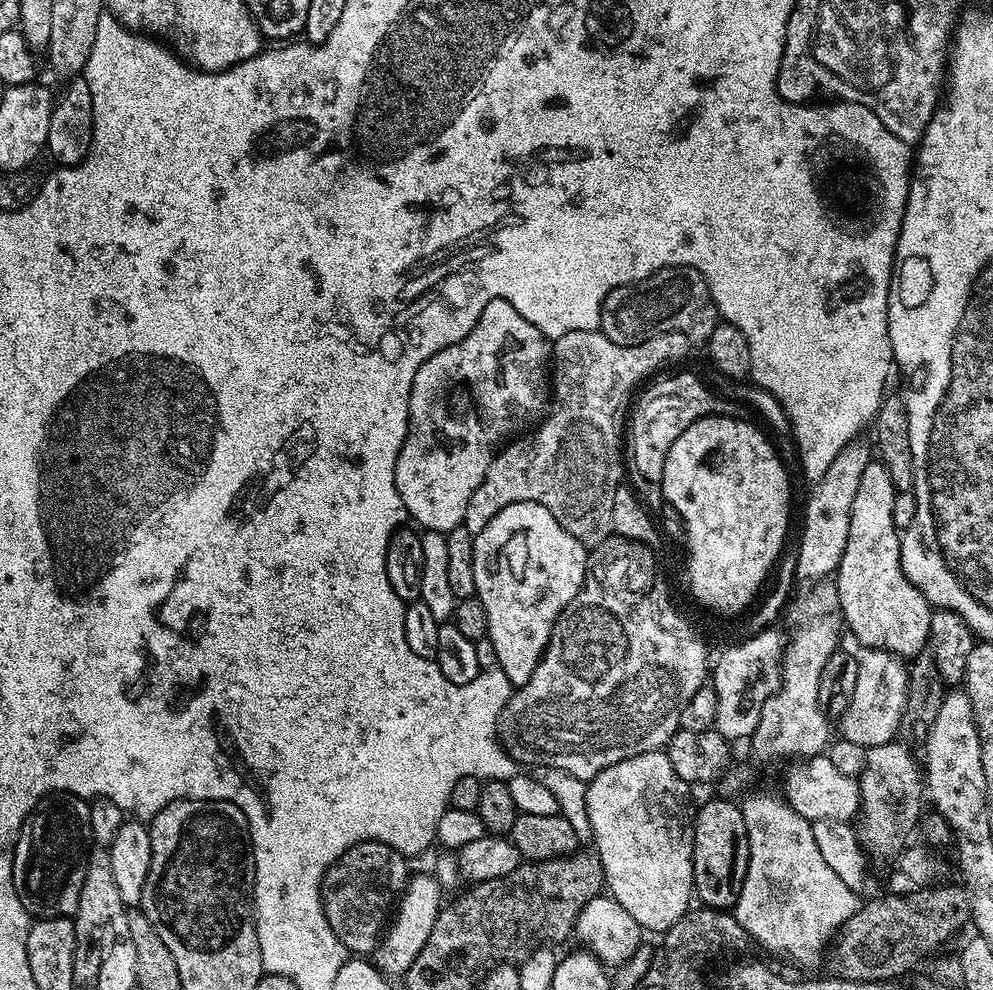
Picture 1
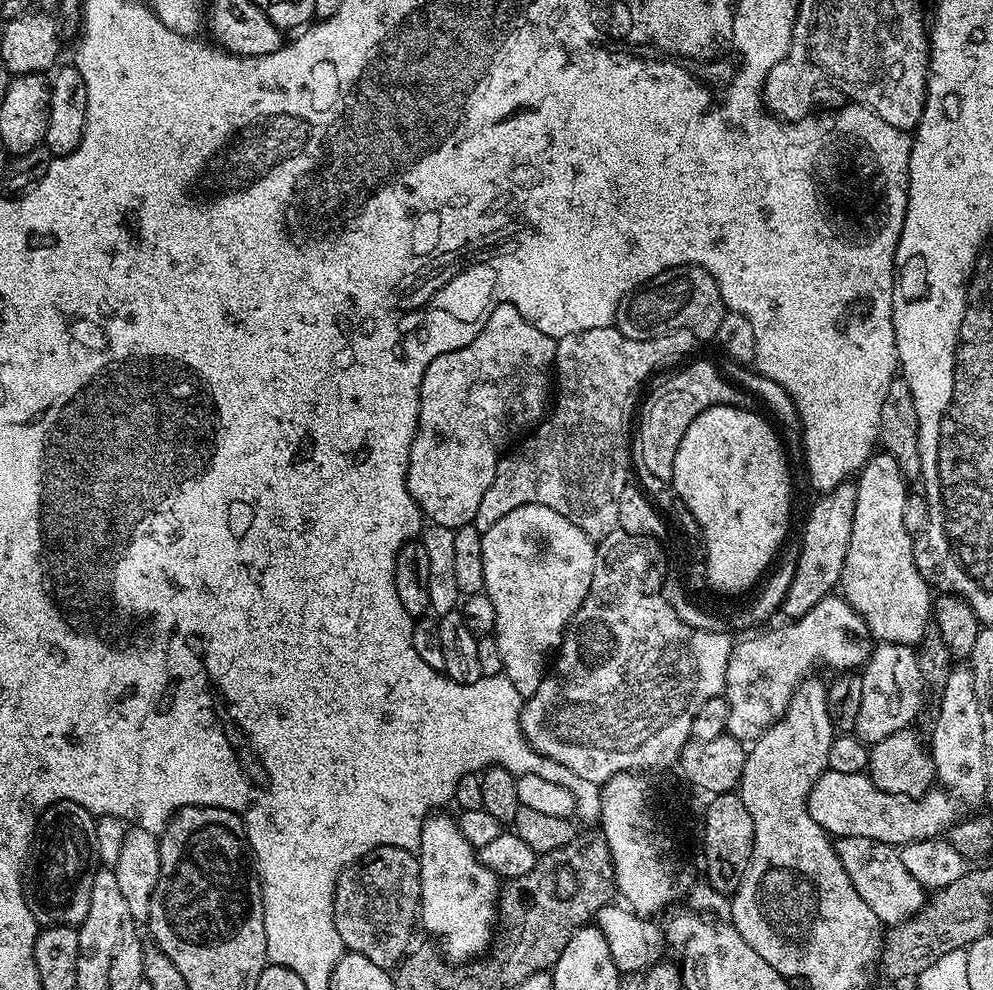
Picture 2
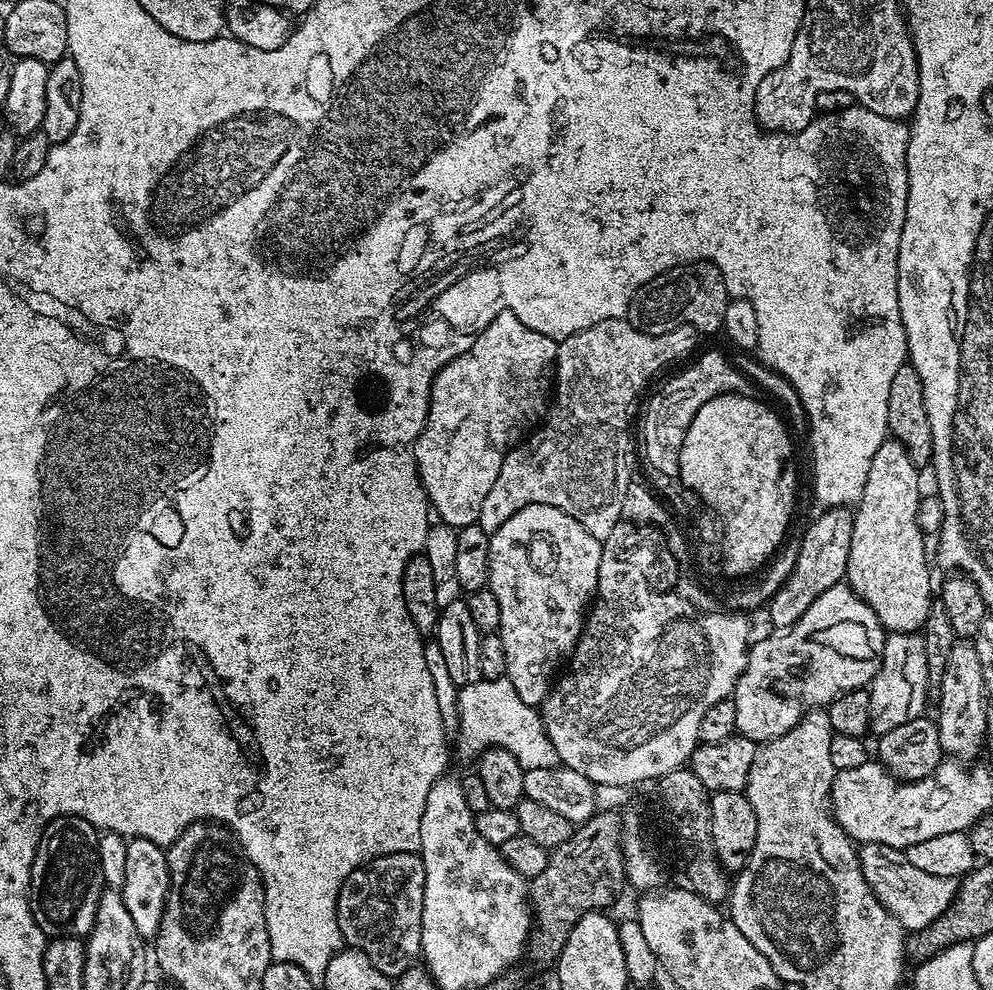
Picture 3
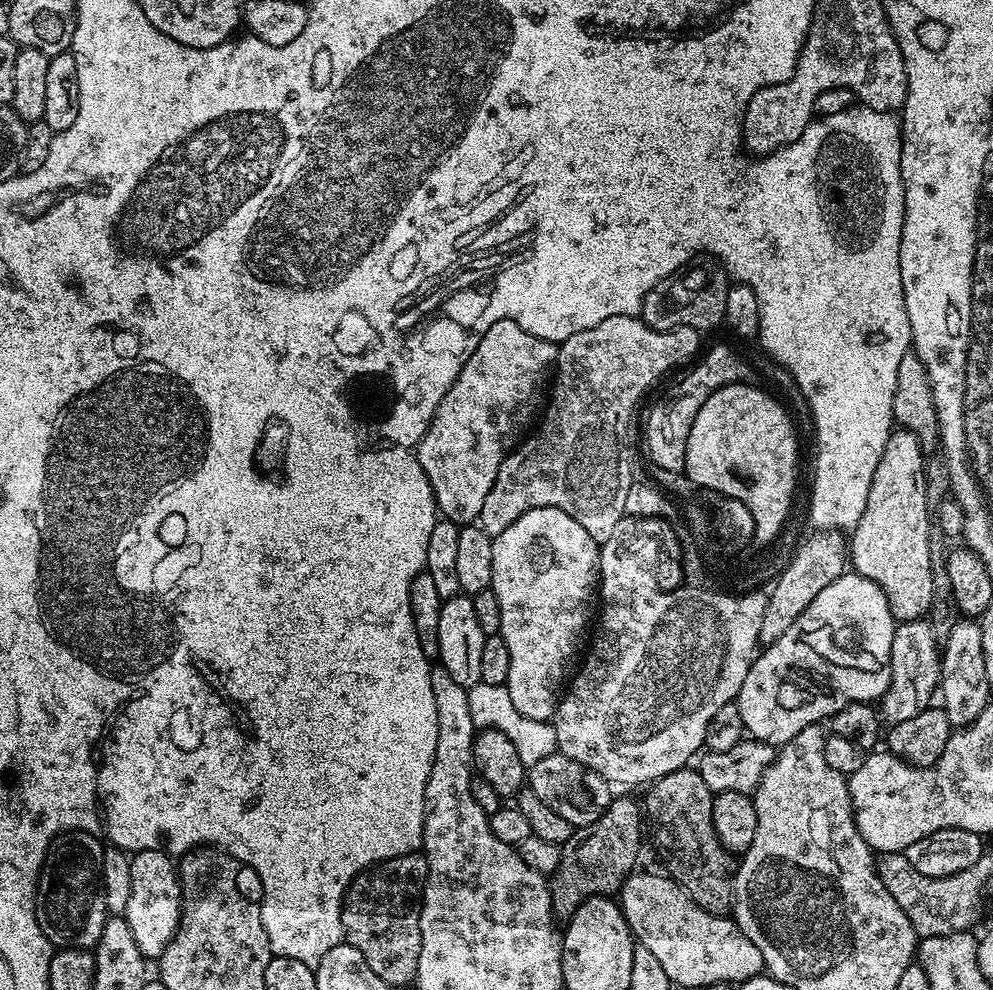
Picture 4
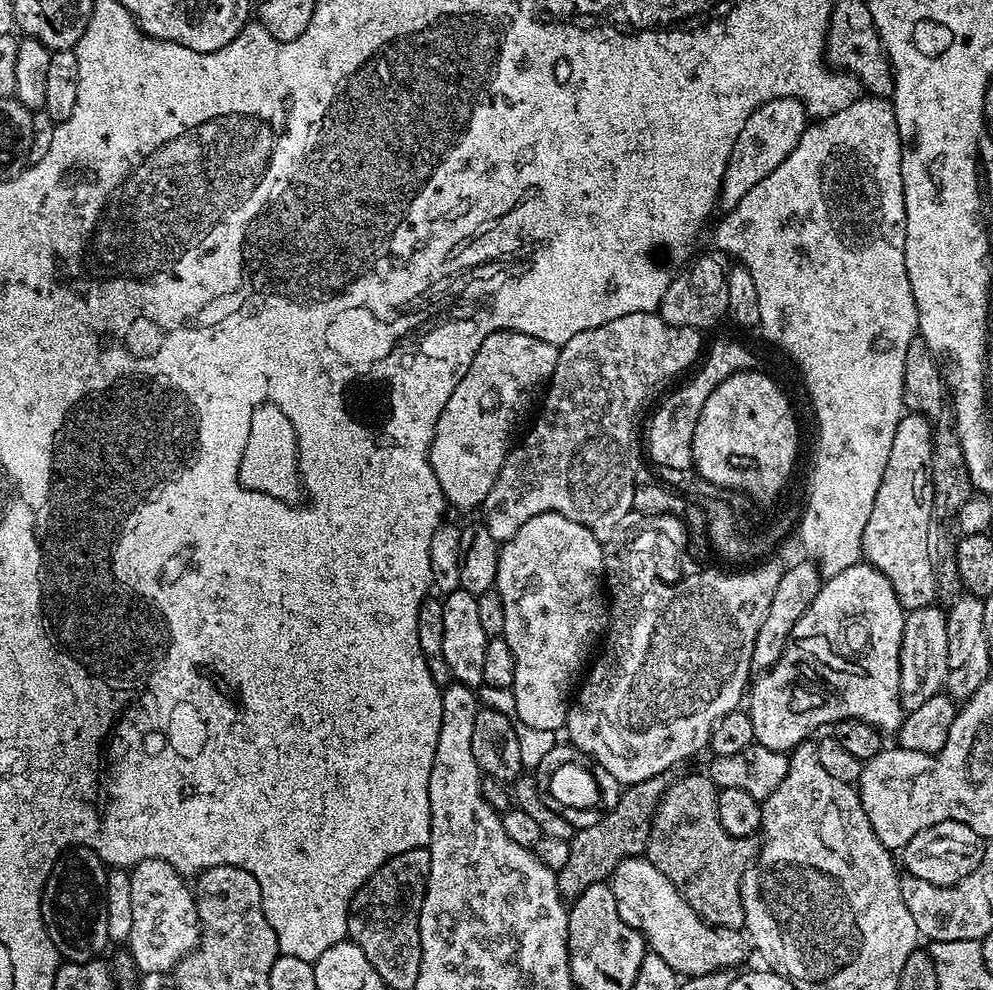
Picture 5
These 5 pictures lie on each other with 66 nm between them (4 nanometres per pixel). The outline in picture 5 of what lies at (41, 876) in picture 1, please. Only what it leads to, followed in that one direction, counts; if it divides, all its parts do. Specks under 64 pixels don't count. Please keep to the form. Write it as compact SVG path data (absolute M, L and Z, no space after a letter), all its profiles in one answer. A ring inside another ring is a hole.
M79 847L61 856L50 870L50 878L46 878L44 897L40 903L42 918L54 946L67 962L90 962L103 957L104 947L109 947L110 941L106 930L106 890L104 889L108 881L108 873L109 869L104 861L98 858L98 854L94 854L94 850Z

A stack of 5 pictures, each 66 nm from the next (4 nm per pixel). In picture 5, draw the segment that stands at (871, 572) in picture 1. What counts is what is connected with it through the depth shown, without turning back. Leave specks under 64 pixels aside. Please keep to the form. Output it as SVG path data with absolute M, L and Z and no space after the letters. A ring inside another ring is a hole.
M908 412L901 416L898 426L894 430L894 442L890 445L890 458L886 458L886 470L882 474L882 486L878 486L878 494L874 498L874 510L870 510L870 519L866 522L866 530L862 534L862 556L873 568L877 568L881 574L894 586L894 594L898 594L898 602L906 609L931 608L937 603L936 569L932 566L930 550L928 549L928 535L930 534L930 518L932 517L932 457L934 455L934 432L932 436L933 421L919 416L916 412Z

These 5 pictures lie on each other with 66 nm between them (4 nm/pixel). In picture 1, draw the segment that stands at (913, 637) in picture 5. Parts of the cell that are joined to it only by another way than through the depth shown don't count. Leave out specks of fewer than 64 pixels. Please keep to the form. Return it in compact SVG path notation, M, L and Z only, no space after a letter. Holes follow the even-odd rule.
M864 648L861 653L858 656L858 682L854 686L854 698L850 698L850 706L846 706L838 724L840 724L839 735L843 739L858 742L858 746L867 750L874 746L893 743L897 739L900 719L908 697L908 669L905 661L893 652L884 652L881 648Z

